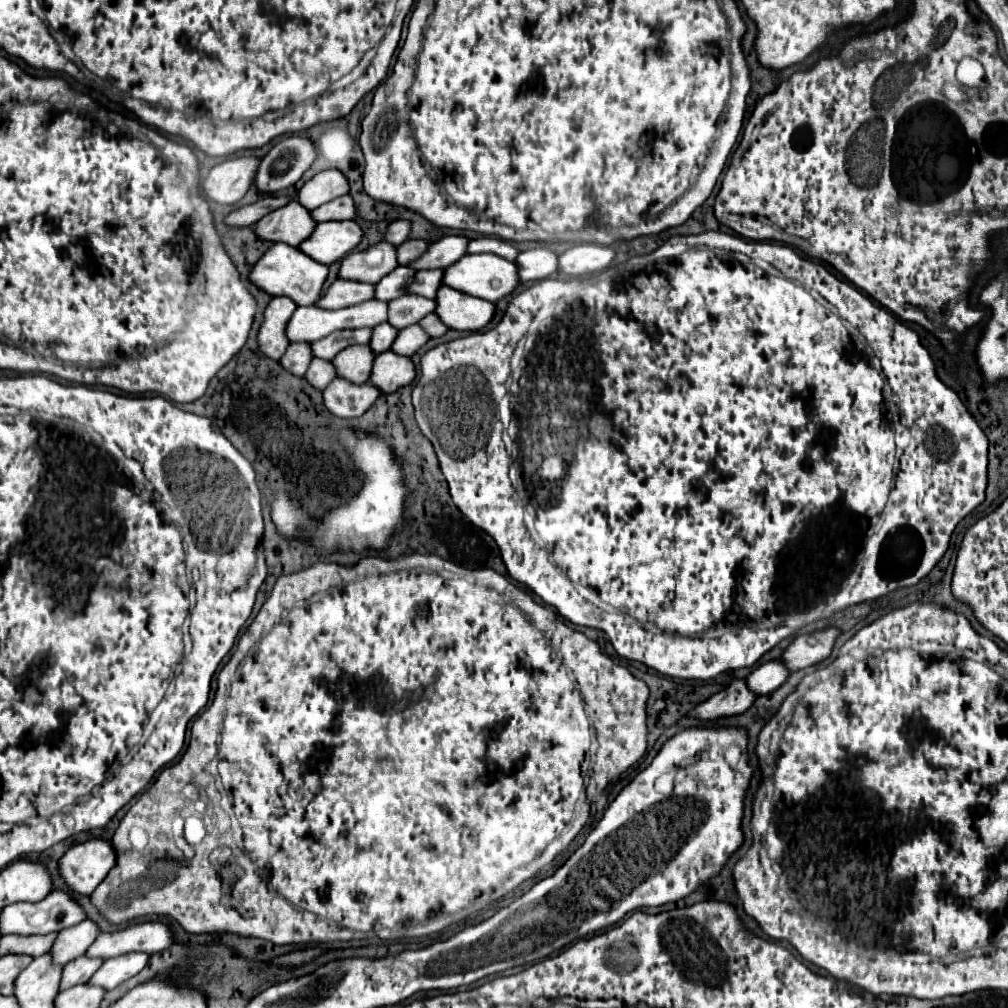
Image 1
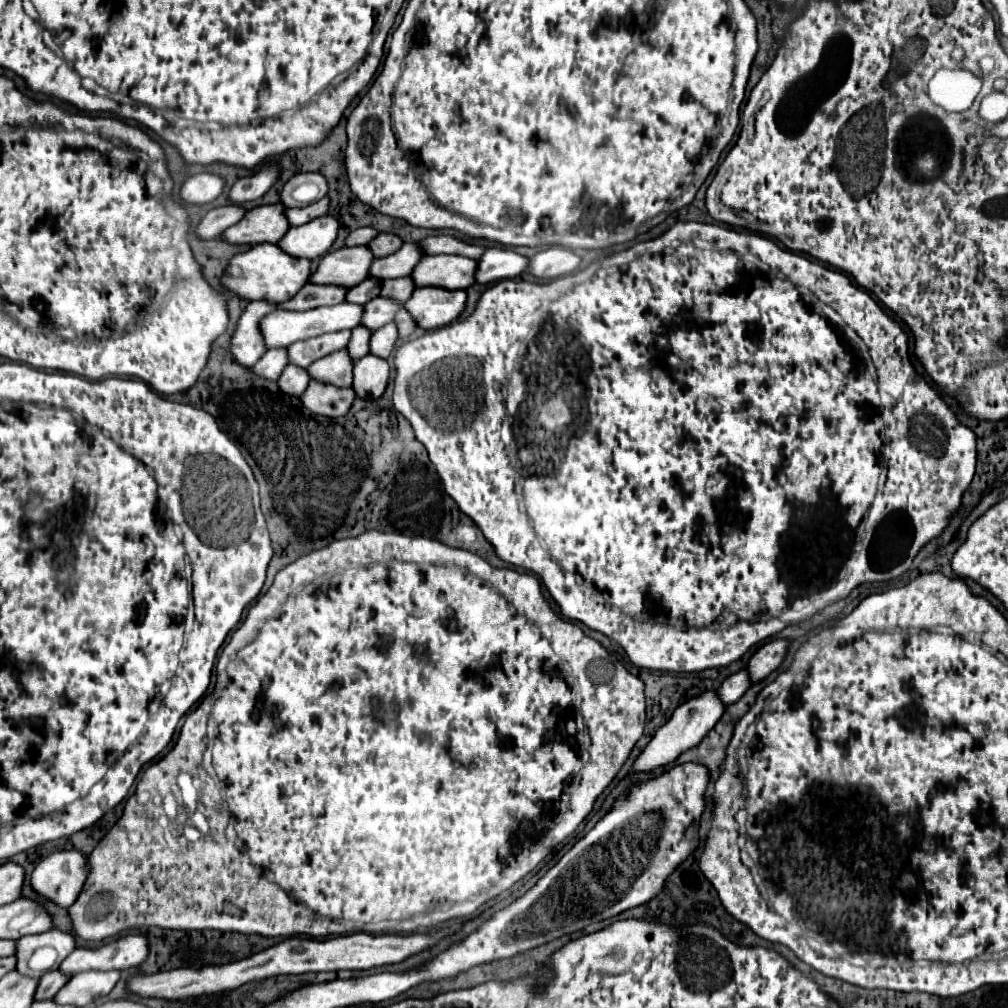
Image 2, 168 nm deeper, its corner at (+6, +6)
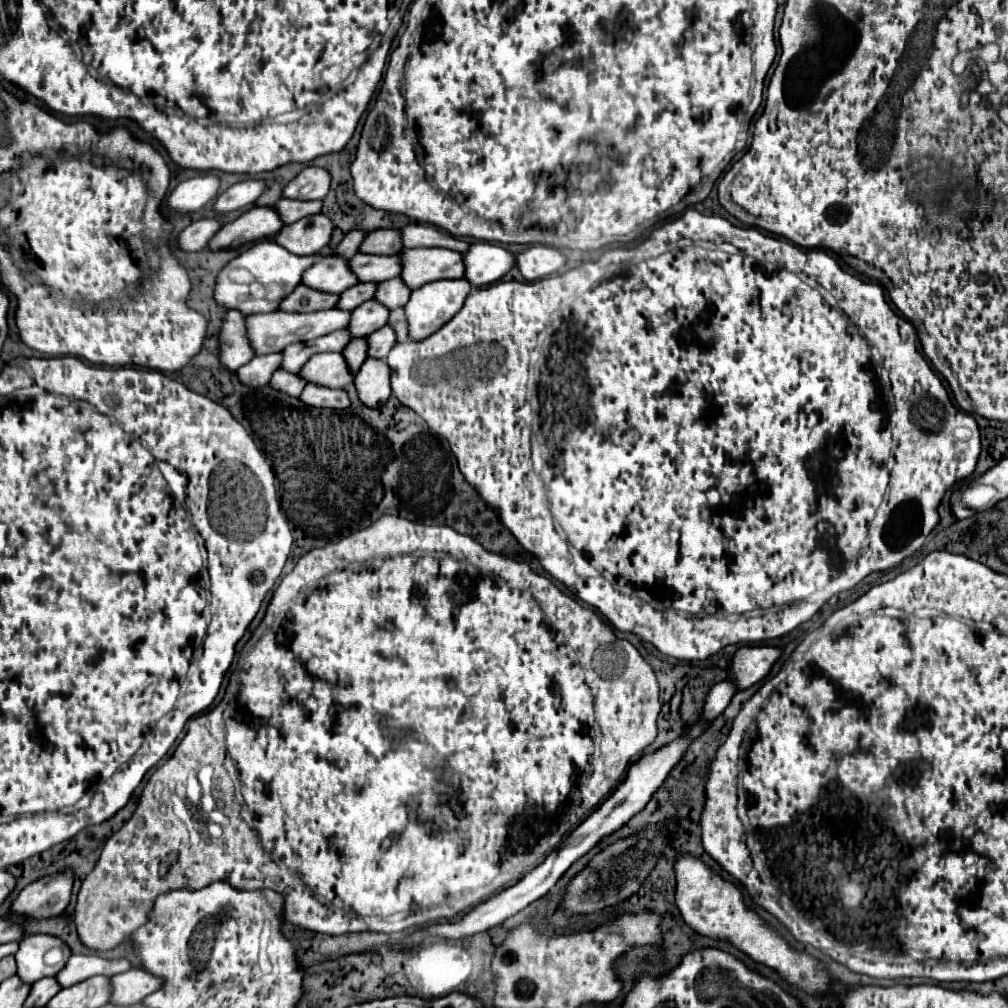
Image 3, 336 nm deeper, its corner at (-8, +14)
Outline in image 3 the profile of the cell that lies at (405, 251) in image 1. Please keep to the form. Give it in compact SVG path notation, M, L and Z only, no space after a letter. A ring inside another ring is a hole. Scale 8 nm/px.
M372 230L364 236L360 248L364 254L376 254L376 256L394 256L402 250L400 232L398 230Z

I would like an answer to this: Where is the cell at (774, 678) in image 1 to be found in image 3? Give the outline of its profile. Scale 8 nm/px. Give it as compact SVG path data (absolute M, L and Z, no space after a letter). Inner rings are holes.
M724 680L724 682L718 682L710 688L710 692L706 694L706 700L704 700L704 706L702 706L702 712L700 712L700 718L704 718L706 722L712 722L716 716L722 714L722 710L728 706L730 698L734 696L736 688L732 682Z

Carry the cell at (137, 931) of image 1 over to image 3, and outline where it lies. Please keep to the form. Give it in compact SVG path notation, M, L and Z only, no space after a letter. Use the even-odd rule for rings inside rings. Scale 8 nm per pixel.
M86 954L86 956L70 956L66 966L54 976L60 988L74 986L78 982L84 982L92 976L114 976L120 972L130 970L130 962L126 958L120 960L104 960L96 954Z

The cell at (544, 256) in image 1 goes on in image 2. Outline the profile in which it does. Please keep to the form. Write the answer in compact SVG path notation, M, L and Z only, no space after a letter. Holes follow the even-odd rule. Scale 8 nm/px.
M488 248L478 260L478 284L498 282L504 278L518 278L528 270L530 260L508 248Z

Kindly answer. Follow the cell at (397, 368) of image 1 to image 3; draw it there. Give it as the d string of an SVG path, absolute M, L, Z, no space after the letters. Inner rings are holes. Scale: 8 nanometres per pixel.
M368 358L356 372L354 386L364 406L382 406L390 398L390 370L386 370L386 362Z

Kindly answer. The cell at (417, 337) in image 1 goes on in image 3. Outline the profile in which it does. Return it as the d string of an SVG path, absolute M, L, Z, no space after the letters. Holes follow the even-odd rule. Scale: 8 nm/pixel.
M382 326L380 330L368 336L368 356L384 360L394 344L396 344L394 330L390 326Z

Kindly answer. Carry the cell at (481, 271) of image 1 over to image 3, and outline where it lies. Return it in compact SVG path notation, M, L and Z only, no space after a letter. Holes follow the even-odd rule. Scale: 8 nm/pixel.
M404 248L400 280L410 290L444 278L462 278L462 254L442 248Z

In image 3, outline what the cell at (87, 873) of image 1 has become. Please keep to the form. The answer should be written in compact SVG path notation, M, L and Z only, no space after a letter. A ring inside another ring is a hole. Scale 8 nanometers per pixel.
M54 874L50 878L40 878L26 886L12 902L12 914L28 918L52 918L60 916L72 894L72 874Z

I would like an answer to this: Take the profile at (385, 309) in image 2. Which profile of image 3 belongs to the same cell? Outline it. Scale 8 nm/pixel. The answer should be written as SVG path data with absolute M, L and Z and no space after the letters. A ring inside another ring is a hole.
M364 302L362 306L352 310L350 322L348 322L348 332L352 338L366 338L368 334L376 332L382 328L388 320L388 310L380 302Z

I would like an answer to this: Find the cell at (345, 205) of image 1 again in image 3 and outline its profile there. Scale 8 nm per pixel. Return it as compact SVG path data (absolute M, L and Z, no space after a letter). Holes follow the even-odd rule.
M280 198L274 206L272 206L280 220L284 224L292 224L304 216L310 216L310 214L318 214L320 208L322 208L322 202L318 200L288 200L288 198Z

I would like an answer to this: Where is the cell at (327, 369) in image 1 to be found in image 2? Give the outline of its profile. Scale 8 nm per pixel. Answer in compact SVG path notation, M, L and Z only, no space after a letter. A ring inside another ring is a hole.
M290 364L290 366L284 370L284 374L280 376L278 384L280 384L280 388L282 388L286 394L302 396L304 390L308 388L310 380L312 380L312 376L308 374L306 368L300 368L300 366Z

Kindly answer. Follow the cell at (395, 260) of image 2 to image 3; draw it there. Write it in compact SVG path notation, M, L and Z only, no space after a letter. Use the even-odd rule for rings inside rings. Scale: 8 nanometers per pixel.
M362 252L354 254L348 260L348 268L358 278L358 282L374 282L380 284L384 280L400 276L400 256L366 256Z

